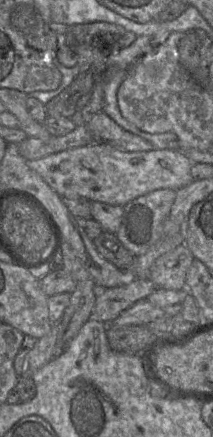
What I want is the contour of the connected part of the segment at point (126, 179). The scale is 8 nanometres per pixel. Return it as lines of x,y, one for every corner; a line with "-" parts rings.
93,143
66,149
40,159
28,160
28,166
38,173
61,197
86,198
110,205
125,206
131,200
158,189
178,190
193,182
190,174
192,162
179,149
156,149
150,151
127,152
106,143

